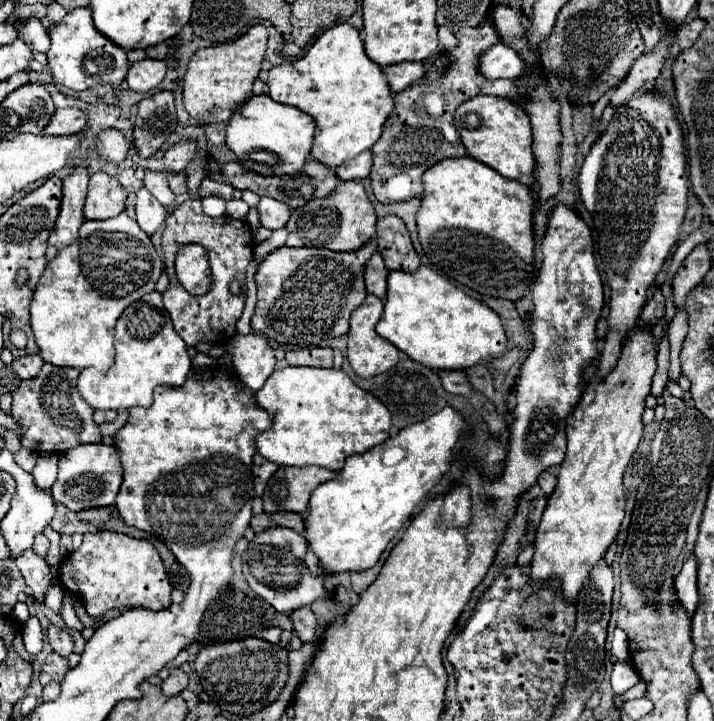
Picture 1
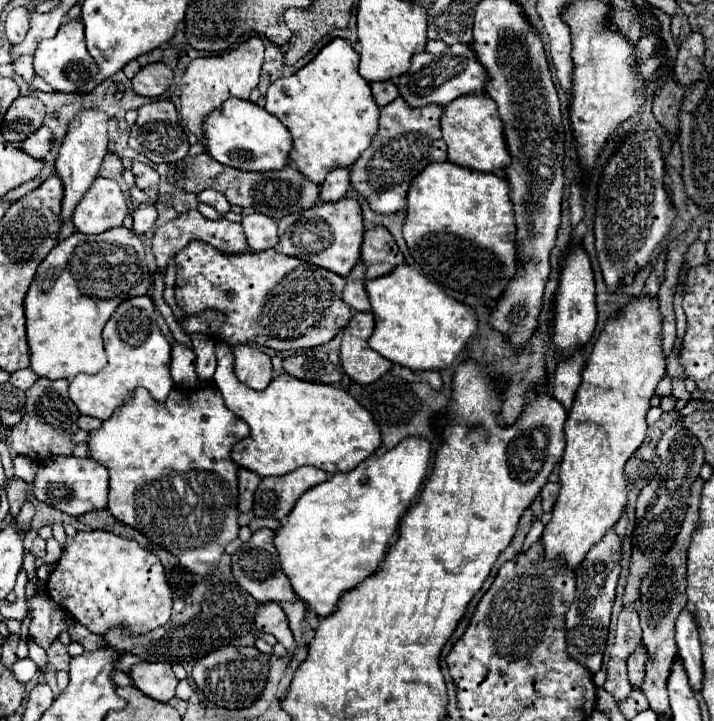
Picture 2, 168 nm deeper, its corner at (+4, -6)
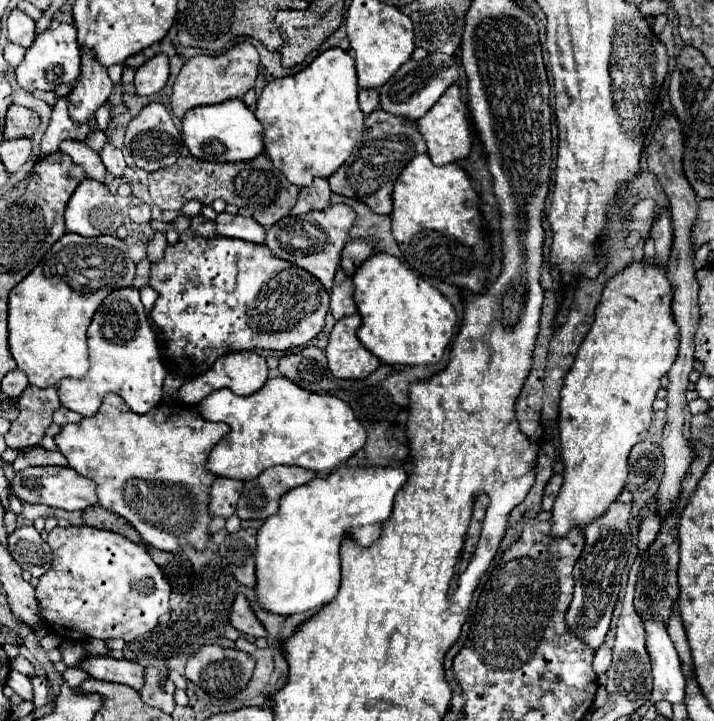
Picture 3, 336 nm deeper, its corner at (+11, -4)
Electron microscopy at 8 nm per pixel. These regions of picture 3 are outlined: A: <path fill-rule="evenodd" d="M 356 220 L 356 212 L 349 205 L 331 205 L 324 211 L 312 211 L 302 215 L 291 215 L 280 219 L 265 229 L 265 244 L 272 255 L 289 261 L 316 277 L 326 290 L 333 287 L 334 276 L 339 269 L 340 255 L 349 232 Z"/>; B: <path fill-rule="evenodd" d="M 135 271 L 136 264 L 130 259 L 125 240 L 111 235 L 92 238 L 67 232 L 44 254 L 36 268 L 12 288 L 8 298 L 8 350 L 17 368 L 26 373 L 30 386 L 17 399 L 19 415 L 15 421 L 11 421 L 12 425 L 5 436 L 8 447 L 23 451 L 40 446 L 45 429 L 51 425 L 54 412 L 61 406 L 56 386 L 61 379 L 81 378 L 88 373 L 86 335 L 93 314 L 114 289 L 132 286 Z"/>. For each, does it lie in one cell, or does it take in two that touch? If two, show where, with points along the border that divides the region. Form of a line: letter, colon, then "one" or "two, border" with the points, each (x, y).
A: one
B: two, border (30, 385), (41, 388), (50, 385), (55, 387)

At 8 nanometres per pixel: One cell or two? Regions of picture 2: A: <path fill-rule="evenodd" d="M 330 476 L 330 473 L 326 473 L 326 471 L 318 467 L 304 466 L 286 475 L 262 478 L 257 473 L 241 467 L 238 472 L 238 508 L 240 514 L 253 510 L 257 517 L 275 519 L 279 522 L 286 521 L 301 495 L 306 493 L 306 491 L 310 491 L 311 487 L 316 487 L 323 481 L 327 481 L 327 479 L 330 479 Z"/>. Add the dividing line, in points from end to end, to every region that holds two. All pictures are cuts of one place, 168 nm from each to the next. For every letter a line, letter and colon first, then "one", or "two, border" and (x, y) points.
A: two, border (262, 478), (254, 490), (252, 509)

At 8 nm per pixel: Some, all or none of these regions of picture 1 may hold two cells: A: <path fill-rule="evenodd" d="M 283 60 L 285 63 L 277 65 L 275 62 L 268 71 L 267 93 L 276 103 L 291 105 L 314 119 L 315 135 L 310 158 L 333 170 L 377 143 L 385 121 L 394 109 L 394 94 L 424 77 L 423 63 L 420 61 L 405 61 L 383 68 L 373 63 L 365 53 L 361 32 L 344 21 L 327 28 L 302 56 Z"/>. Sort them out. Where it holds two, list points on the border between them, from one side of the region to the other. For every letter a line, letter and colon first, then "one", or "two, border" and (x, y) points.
A: two, border (382, 68), (381, 70), (388, 88), (394, 93)

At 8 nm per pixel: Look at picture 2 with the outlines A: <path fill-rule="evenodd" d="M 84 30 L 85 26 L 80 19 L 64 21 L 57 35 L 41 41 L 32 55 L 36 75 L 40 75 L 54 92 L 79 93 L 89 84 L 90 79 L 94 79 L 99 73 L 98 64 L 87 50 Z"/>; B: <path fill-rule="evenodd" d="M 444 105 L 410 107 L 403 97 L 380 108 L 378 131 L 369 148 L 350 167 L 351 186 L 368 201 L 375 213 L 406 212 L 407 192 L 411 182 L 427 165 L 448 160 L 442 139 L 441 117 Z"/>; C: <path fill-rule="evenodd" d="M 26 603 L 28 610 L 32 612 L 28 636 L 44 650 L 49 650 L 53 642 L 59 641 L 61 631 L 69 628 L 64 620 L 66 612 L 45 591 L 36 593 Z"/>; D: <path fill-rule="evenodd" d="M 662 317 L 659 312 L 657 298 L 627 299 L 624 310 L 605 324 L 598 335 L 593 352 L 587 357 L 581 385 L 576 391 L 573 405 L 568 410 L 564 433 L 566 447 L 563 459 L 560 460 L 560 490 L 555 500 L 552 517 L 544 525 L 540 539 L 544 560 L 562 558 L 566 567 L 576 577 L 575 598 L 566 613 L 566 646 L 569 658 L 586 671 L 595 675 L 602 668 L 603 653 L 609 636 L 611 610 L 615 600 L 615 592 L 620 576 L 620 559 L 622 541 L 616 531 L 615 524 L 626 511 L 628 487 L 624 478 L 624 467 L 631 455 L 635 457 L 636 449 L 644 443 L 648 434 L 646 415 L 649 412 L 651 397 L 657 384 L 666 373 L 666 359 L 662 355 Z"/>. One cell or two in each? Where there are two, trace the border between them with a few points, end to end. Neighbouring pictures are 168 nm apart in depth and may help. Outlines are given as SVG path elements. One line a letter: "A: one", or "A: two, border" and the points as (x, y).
A: one
B: one
C: one
D: two, border (612, 530), (588, 551), (574, 571)

